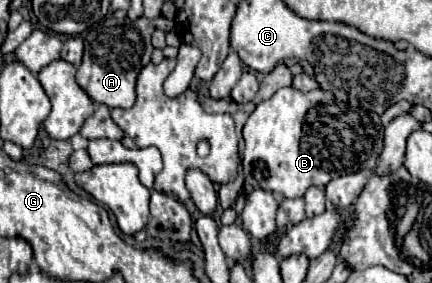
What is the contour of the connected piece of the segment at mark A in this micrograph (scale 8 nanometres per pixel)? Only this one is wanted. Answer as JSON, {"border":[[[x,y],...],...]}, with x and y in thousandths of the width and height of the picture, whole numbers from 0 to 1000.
{"border":[[[257,57],[197,120],[197,191],[192,226],[178,247],[178,297],[206,332],[220,367],[243,367],[257,389],[303,382],[313,367],[313,276],[317,254],[350,212],[350,120],[359,99],[396,113],[405,99],[405,78],[377,57],[354,71],[326,57],[313,78],[299,64],[271,71]]]}

